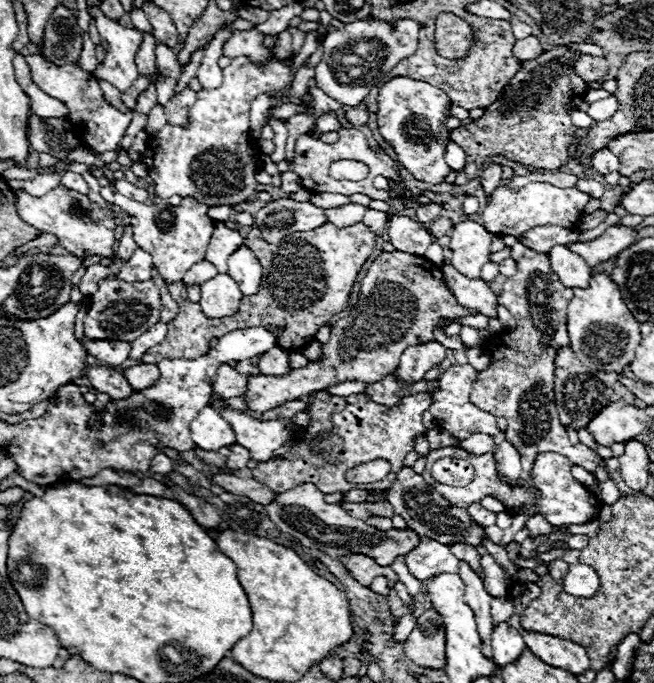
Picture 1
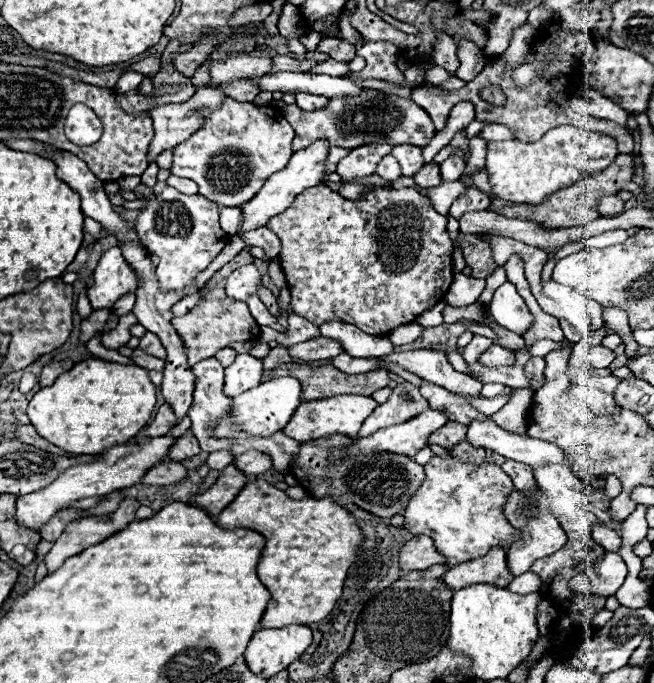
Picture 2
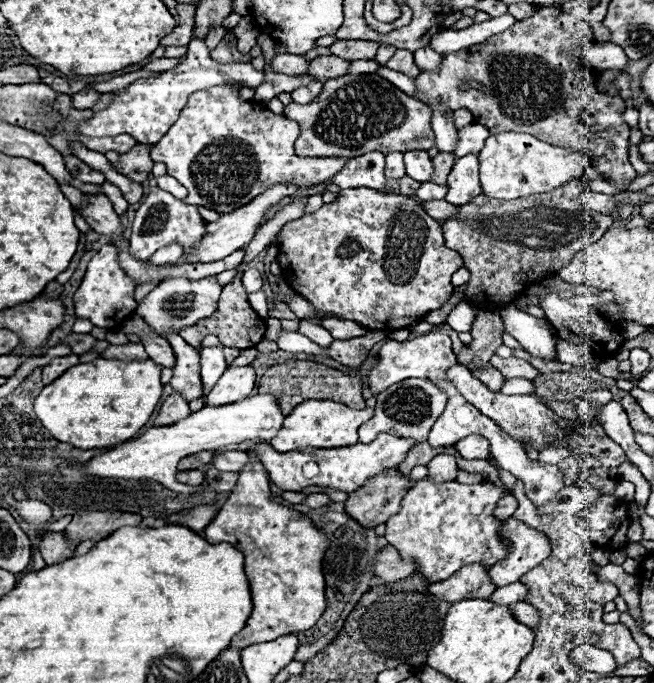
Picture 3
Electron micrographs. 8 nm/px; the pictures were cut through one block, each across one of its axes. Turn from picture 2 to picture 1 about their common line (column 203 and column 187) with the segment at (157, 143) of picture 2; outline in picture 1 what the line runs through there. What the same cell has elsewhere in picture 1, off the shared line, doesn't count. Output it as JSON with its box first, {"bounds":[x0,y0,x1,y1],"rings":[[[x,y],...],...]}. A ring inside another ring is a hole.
{"bounds":[164,88,196,126],"rings":[[[186,88],[178,96],[174,96],[164,106],[168,122],[174,124],[174,126],[186,126],[188,124],[188,110],[194,106],[194,102],[196,102],[196,92],[190,90],[190,88]]]}

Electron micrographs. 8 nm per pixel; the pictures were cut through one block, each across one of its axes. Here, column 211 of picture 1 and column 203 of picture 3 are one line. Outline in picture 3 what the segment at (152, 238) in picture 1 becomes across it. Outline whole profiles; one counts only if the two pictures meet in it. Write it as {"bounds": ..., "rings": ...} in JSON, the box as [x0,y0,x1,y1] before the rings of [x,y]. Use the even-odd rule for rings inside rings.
{"bounds":[130,184,206,260],"rings":[[[156,184],[150,186],[150,194],[144,198],[140,208],[136,210],[136,218],[132,224],[132,234],[130,234],[130,254],[138,260],[150,258],[158,248],[168,246],[168,244],[182,244],[186,250],[186,256],[192,254],[192,248],[198,246],[202,236],[206,234],[206,220],[200,216],[198,206],[186,204],[184,200],[178,200],[170,196],[170,192],[158,188]]]}

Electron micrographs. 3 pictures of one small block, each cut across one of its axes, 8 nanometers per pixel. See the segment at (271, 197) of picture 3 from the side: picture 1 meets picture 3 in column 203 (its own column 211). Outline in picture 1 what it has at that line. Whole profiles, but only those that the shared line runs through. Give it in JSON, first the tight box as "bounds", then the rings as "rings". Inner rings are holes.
{"bounds":[206,222,244,274],"rings":[[[222,222],[216,224],[216,230],[210,238],[210,248],[206,252],[206,260],[210,260],[218,272],[226,274],[228,272],[228,256],[236,252],[244,244],[244,238],[240,232],[226,228]]]}

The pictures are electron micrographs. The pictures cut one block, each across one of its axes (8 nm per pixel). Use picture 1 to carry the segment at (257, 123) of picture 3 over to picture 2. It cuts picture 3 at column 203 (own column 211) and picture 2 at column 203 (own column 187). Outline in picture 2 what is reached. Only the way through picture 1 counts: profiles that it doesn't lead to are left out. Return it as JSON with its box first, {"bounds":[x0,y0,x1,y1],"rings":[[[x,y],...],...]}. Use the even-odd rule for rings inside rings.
{"bounds":[172,98,294,206],"rings":[[[228,98],[222,102],[222,108],[208,114],[206,124],[200,130],[196,130],[188,140],[184,140],[174,148],[172,174],[194,180],[200,188],[198,194],[206,196],[208,200],[220,206],[242,206],[256,196],[256,192],[274,172],[286,168],[292,156],[293,139],[294,130],[279,109],[271,106],[256,106],[252,102],[238,102]]]}

